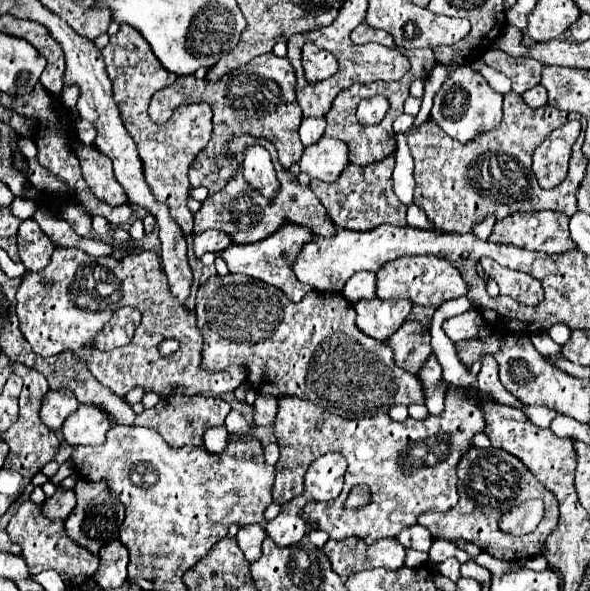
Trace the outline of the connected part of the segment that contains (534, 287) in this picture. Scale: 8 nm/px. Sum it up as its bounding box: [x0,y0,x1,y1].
[480,257,542,305]

